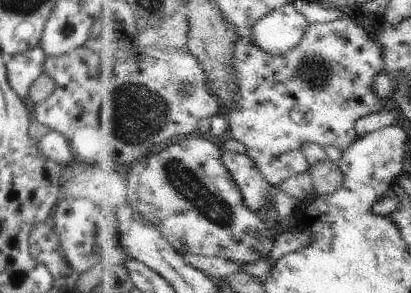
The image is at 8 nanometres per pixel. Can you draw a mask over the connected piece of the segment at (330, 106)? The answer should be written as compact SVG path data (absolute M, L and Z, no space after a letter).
M338 19L332 22L310 24L303 41L285 55L271 55L261 49L253 35L244 33L237 43L235 69L239 85L239 103L231 109L227 119L231 126L229 137L242 141L247 153L259 163L264 175L273 185L289 181L295 175L310 171L311 163L303 153L305 143L319 143L323 147L338 147L341 151L349 149L357 139L357 121L372 113L392 108L389 101L381 99L377 75L386 70L385 55L381 41L375 39L375 33L357 23L355 19Z

